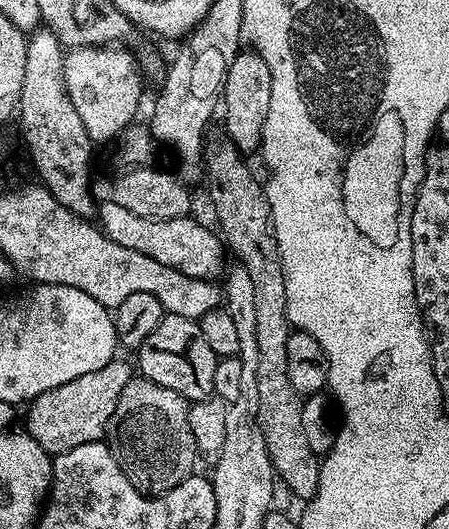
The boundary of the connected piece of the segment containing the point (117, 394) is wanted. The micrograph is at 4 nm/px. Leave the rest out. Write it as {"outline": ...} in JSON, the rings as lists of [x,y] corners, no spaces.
{"outline":[[[122,360],[105,364],[103,368],[91,371],[75,380],[50,388],[29,402],[27,410],[27,425],[25,430],[50,456],[69,452],[69,448],[77,448],[81,444],[102,442],[107,437],[107,425],[113,416],[113,408],[117,408],[117,400],[121,400],[121,391],[133,376],[133,366]]]}

